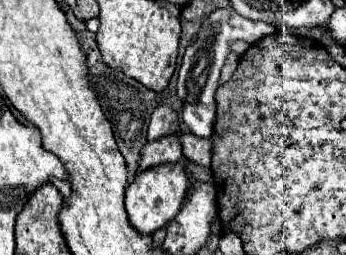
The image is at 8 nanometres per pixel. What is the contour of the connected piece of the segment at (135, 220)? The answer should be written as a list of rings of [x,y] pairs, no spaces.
[[[158,164],[140,174],[136,174],[134,182],[126,188],[126,212],[130,216],[132,226],[142,234],[152,234],[158,228],[164,228],[182,208],[182,202],[188,194],[188,176],[184,166],[178,164]]]

